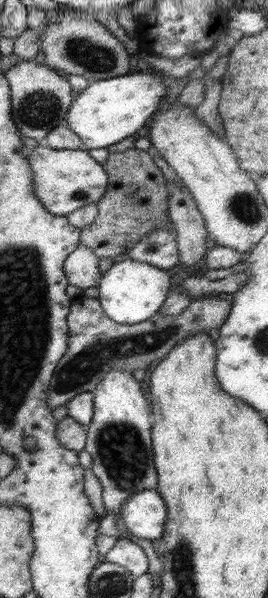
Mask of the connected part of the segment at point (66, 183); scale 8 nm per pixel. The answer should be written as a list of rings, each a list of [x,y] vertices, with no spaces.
[[[40,143],[26,152],[25,160],[32,172],[32,189],[47,212],[67,216],[87,204],[96,203],[105,192],[108,174],[85,148],[57,151]]]

